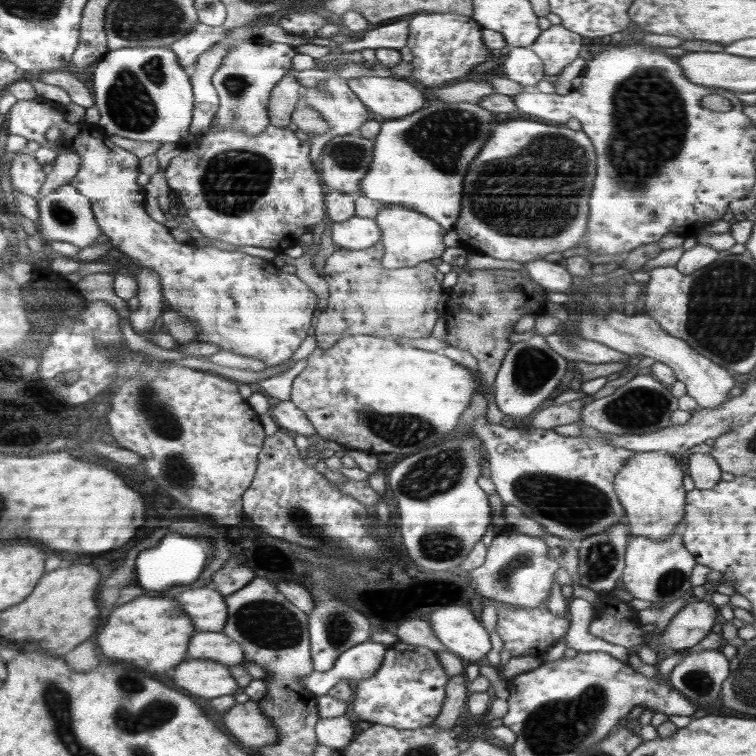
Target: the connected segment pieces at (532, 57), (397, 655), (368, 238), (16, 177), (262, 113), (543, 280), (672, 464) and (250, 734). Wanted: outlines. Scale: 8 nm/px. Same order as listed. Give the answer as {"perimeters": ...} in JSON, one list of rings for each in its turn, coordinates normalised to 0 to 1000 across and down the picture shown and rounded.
{"perimeters":[[[[679,62],[663,81],[668,99],[693,112],[693,116],[709,115],[717,103],[722,103],[717,78],[701,62]]],[[[515,847],[505,880],[497,890],[474,902],[467,926],[466,942],[476,952],[495,959],[526,964],[550,966],[569,960],[582,944],[590,923],[589,909],[594,902],[578,862],[561,854],[545,854],[537,849]]],[[[468,286],[455,294],[438,296],[437,313],[446,328],[476,331],[503,320],[505,306],[497,290]]],[[[29,202],[17,206],[19,213],[13,220],[15,242],[36,259],[49,261],[50,253],[56,250],[61,230],[52,217],[49,205]]],[[[344,50],[306,56],[306,61],[288,94],[280,99],[282,116],[290,127],[290,144],[280,165],[307,168],[329,180],[340,180],[357,164],[352,142],[360,116],[386,91],[386,77],[402,65]]],[[[720,343],[698,345],[694,348],[694,356],[702,370],[722,385],[751,389],[757,381],[757,365],[737,347],[731,348]]],[[[869,597],[843,598],[831,606],[812,628],[812,651],[827,672],[832,706],[861,713],[881,713],[892,705],[897,692],[905,690],[907,648],[902,642],[905,624],[897,604]]],[[[329,926],[307,934],[299,939],[294,955],[316,979],[315,983],[327,991],[360,987],[368,981],[365,959],[347,943],[339,927]]]]}

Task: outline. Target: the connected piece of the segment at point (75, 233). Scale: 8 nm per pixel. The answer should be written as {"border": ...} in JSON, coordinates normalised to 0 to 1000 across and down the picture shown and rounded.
{"border":[[[93,242],[69,251],[60,262],[53,262],[50,271],[53,283],[53,291],[48,294],[50,307],[56,315],[61,315],[63,323],[71,317],[79,317],[79,320],[93,320],[103,328],[111,328],[123,324],[130,317],[130,312],[135,312],[135,303],[124,287],[119,265]]]}

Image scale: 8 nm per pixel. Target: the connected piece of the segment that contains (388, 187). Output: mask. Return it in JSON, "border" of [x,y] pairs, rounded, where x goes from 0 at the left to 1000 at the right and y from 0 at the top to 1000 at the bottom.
{"border":[[[577,135],[571,140],[557,143],[540,156],[511,159],[504,164],[496,183],[493,217],[488,230],[478,239],[476,258],[501,267],[550,278],[582,296],[590,306],[597,304],[611,279],[611,249],[622,217],[632,208],[638,193],[656,167],[657,151],[623,135]]]}

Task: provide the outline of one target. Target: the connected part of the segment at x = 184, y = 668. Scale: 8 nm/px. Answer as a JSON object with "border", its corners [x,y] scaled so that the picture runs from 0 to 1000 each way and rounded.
{"border":[[[246,870],[235,884],[230,884],[230,902],[235,910],[251,918],[280,925],[291,921],[312,919],[319,910],[307,896],[302,880],[283,873],[254,873]]]}

